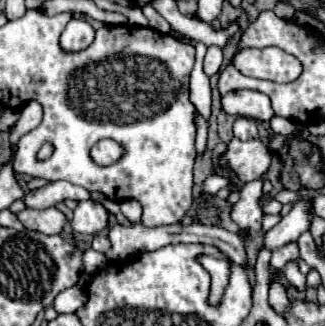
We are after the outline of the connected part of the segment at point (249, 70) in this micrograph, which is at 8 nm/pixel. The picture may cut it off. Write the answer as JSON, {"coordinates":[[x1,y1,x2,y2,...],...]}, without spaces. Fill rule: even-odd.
{"coordinates":[[247,48,233,56,233,64,245,76,273,82,293,82,301,74,301,62,281,48]]}

